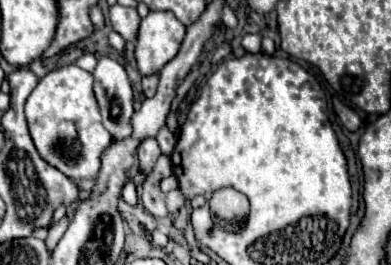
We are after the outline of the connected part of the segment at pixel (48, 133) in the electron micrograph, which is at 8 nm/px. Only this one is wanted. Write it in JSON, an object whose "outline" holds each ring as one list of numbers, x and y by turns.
{"outline":[[72,63,42,77,26,101,26,121,38,153,70,179,94,179,100,167,100,155,112,139,102,125,92,81,92,73]]}

